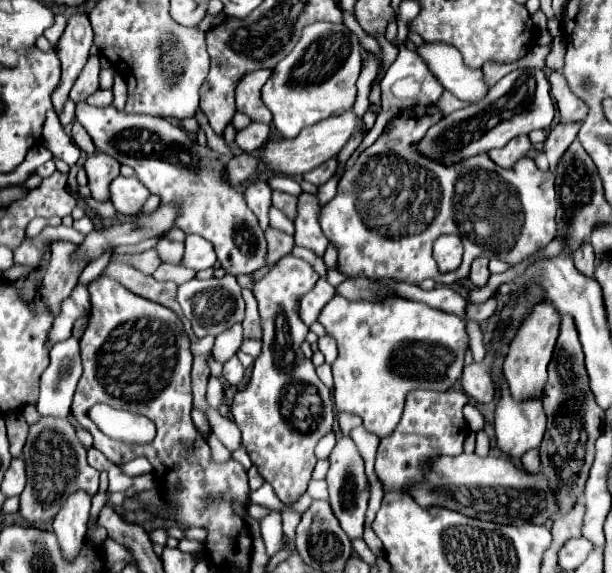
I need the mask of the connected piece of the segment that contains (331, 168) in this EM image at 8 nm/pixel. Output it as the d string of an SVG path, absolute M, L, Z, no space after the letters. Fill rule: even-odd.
M332 159L332 163L324 163L324 167L318 167L316 171L308 171L308 173L304 173L304 179L310 181L310 183L314 183L316 187L320 187L320 185L324 185L328 179L334 177L336 167L338 167L338 161Z

